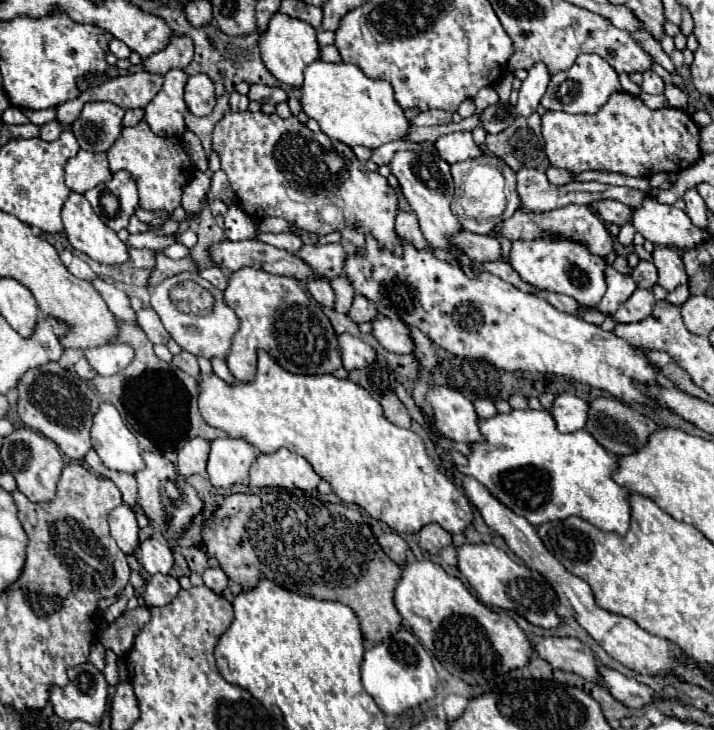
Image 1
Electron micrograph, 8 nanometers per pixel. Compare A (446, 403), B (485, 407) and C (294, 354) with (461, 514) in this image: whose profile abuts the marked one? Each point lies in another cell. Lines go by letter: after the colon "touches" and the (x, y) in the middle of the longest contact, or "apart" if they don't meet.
A: apart
B: apart
C: touches (279, 365)

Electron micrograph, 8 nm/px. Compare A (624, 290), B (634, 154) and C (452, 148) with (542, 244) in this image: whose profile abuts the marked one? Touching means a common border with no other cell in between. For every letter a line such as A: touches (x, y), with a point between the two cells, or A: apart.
A: touches (605, 285)
B: apart
C: apart

